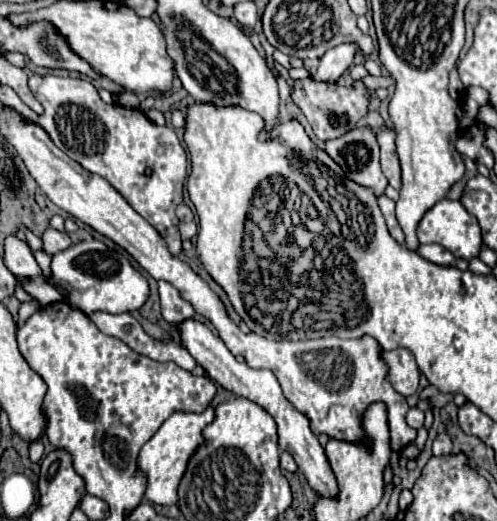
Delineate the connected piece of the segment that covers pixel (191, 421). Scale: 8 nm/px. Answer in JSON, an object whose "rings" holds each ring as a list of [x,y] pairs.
{"rings":[[[206,407],[202,413],[186,413],[178,411],[170,415],[164,425],[158,429],[158,433],[142,447],[138,457],[138,469],[144,471],[148,477],[148,487],[144,497],[158,505],[174,505],[178,503],[178,483],[182,481],[182,475],[186,473],[186,463],[190,461],[190,455],[202,445],[202,431],[206,425],[214,421],[214,407]]]}

